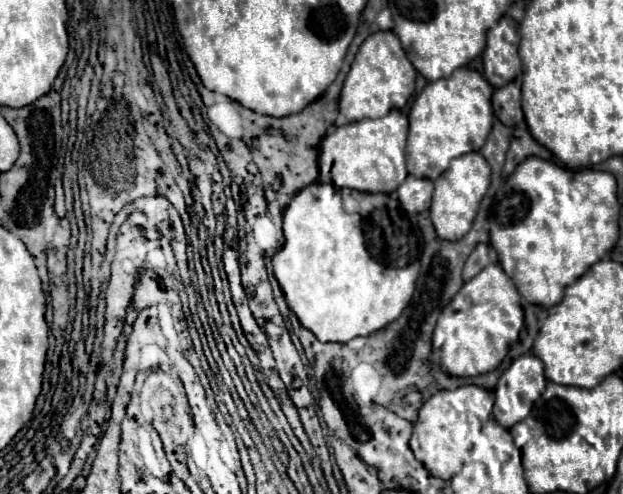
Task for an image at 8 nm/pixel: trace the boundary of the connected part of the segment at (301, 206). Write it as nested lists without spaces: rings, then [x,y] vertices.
[[[311,183],[293,197],[283,213],[285,243],[271,259],[273,273],[283,289],[289,309],[321,343],[347,343],[353,337],[371,335],[373,331],[383,329],[393,319],[397,319],[397,315],[401,315],[413,295],[419,263],[411,263],[403,269],[379,263],[365,244],[362,217],[358,212],[372,212],[385,206],[387,200],[387,195],[382,193],[371,194],[348,189],[339,193],[332,183]]]

